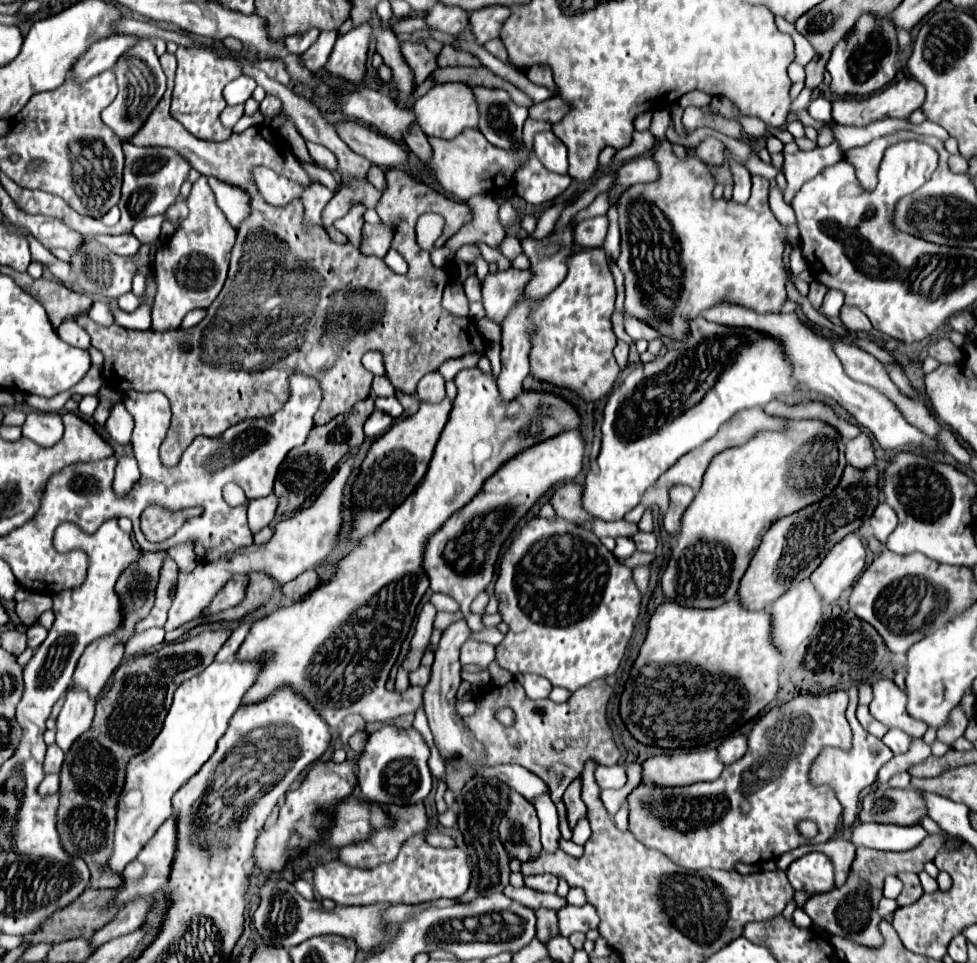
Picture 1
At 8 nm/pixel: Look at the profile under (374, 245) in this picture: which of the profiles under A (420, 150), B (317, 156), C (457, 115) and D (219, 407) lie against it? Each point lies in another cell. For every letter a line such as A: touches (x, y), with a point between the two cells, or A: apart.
A: apart
B: apart
C: apart
D: touches (392, 231)

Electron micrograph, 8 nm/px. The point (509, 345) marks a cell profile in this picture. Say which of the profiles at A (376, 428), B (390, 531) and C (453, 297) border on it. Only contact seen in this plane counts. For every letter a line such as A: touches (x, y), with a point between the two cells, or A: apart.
A: apart
B: touches (500, 395)
C: apart

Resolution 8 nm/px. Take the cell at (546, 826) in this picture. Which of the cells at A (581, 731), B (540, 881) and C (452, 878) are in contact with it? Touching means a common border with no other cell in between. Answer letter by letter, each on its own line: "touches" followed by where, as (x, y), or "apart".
A: touches (556, 810)
B: apart
C: apart

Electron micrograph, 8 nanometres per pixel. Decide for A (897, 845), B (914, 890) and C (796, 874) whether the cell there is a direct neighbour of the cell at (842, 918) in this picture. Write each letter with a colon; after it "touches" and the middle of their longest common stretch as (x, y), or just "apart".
A: touches (891, 850)
B: touches (907, 872)
C: touches (823, 892)

